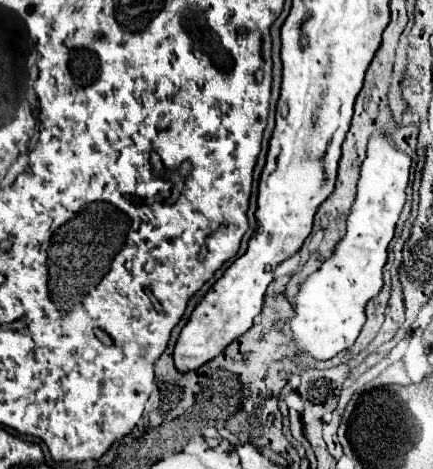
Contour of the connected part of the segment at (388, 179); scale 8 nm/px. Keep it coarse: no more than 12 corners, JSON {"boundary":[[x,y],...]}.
{"boundary":[[370,136],[346,234],[300,284],[276,360],[354,344],[412,158]]}

